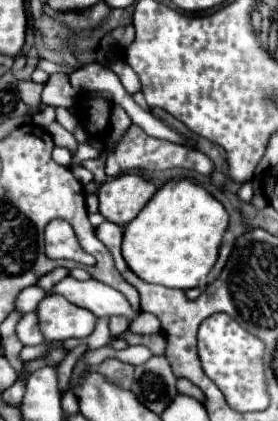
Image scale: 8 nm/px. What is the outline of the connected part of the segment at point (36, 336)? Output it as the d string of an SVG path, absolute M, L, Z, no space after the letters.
M36 311L26 313L26 315L22 317L22 321L18 323L16 331L18 331L18 337L20 337L20 341L22 341L24 345L40 345L40 343L44 343L44 335L42 335L42 331L40 331Z

